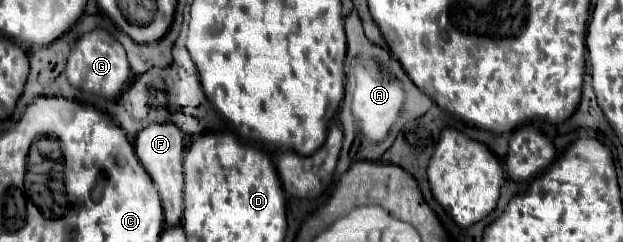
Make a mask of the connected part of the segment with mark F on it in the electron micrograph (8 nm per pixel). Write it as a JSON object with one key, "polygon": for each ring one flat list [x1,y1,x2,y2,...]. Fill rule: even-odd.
{"polygon":[[171,122,149,124,147,128,143,128,139,132,139,136,135,140,135,154,159,190,165,224,179,226,181,218,183,218,183,156,185,156,183,132]]}

